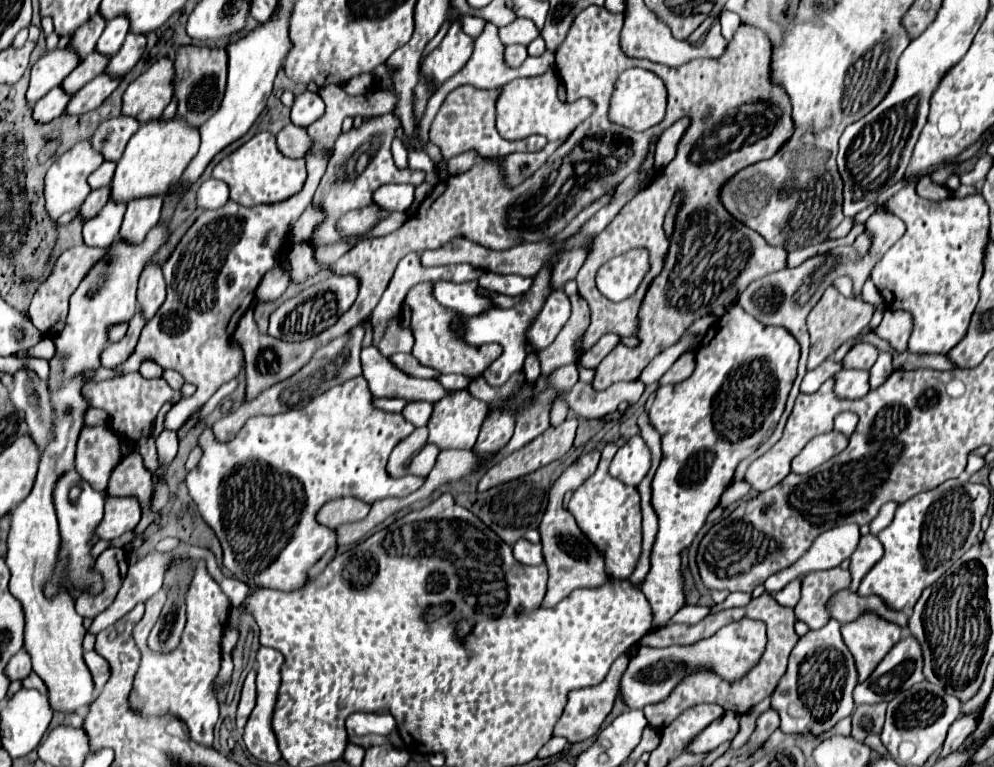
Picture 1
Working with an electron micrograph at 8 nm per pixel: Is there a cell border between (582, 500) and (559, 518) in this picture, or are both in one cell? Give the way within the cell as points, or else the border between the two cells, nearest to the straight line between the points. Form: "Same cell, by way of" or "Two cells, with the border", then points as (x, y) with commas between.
Two cells, with the border (568, 509), (569, 513), (575, 518), (579, 529), (603, 554), (605, 573), (608, 575), (608, 578)

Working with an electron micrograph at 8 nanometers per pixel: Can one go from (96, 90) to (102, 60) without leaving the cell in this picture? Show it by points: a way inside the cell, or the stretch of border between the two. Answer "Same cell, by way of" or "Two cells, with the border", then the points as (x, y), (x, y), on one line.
Two cells, with the border (71, 96), (79, 91), (81, 87), (93, 81), (95, 77), (103, 74)

